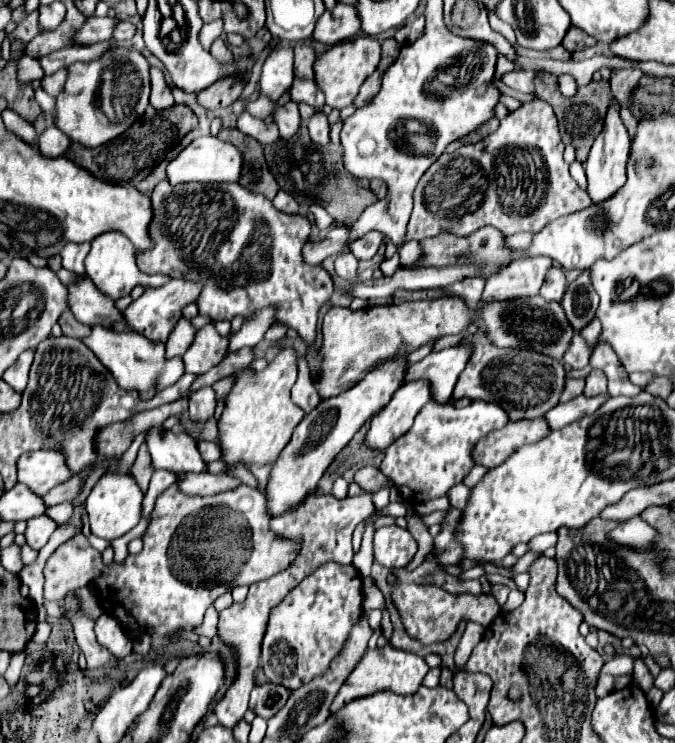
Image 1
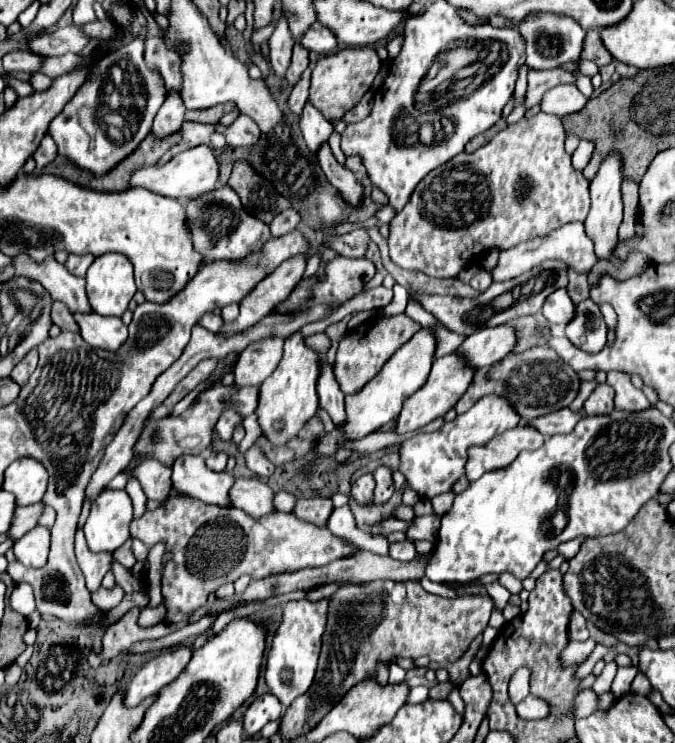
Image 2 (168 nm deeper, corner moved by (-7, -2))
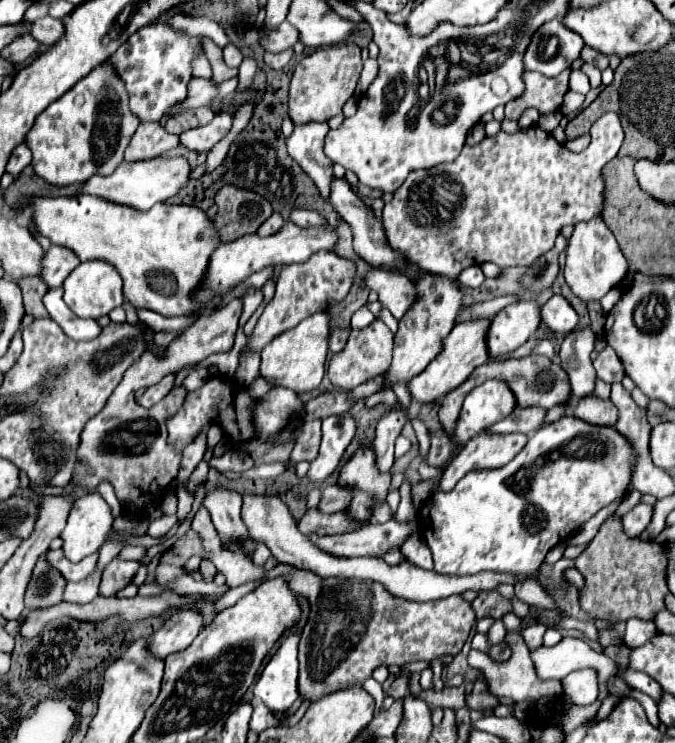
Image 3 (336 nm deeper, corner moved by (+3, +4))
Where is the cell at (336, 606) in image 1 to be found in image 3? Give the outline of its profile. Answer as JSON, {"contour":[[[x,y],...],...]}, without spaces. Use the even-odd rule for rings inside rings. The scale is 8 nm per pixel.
{"contour":[[[289,634],[281,640],[279,650],[269,660],[253,688],[255,698],[261,700],[275,714],[285,714],[299,698],[297,642],[299,634]]]}

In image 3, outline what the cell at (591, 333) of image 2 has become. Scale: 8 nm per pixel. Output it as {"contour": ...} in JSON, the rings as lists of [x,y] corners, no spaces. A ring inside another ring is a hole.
{"contour":[[[591,328],[575,330],[563,338],[559,348],[561,368],[569,376],[571,392],[575,398],[585,398],[595,394],[595,368],[591,364],[589,354],[593,352],[595,334]]]}

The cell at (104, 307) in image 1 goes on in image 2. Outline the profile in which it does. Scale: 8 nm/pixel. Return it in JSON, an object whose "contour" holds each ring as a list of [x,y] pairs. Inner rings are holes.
{"contour":[[[21,254],[15,258],[15,276],[25,276],[31,280],[37,280],[39,284],[45,286],[45,290],[59,302],[63,302],[73,314],[75,310],[91,310],[91,304],[87,302],[87,288],[85,288],[85,278],[73,276],[67,272],[63,264],[59,264],[53,256],[45,258],[41,264],[33,262],[29,256]]]}

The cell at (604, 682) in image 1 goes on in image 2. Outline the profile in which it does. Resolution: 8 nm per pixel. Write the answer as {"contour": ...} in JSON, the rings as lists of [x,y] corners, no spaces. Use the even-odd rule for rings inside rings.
{"contour":[[[587,688],[577,696],[575,702],[575,716],[589,716],[599,708],[599,696],[595,690]]]}

